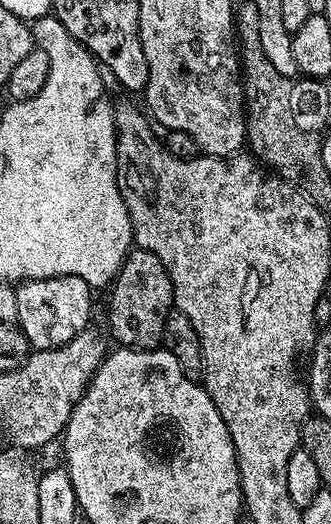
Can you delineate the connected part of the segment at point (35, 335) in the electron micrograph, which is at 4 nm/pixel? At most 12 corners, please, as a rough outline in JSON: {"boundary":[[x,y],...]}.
{"boundary":[[81,277],[20,282],[17,322],[34,350],[90,328]]}

